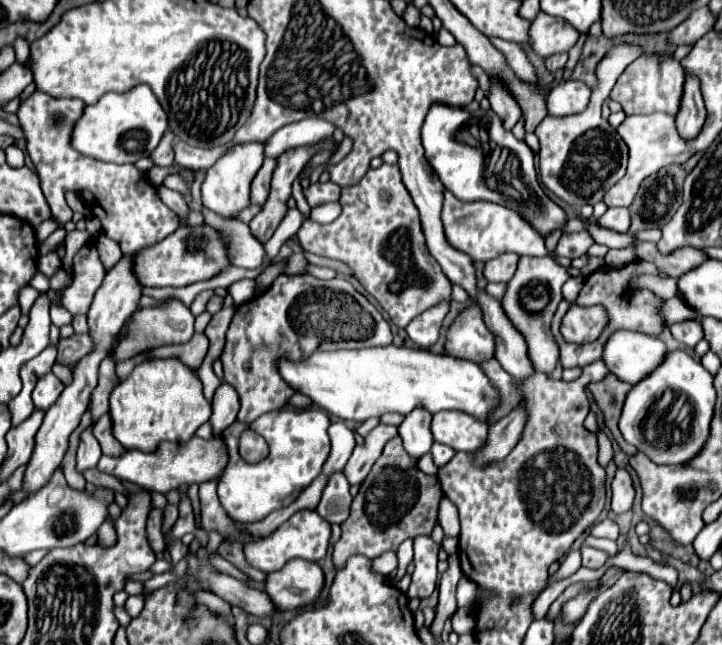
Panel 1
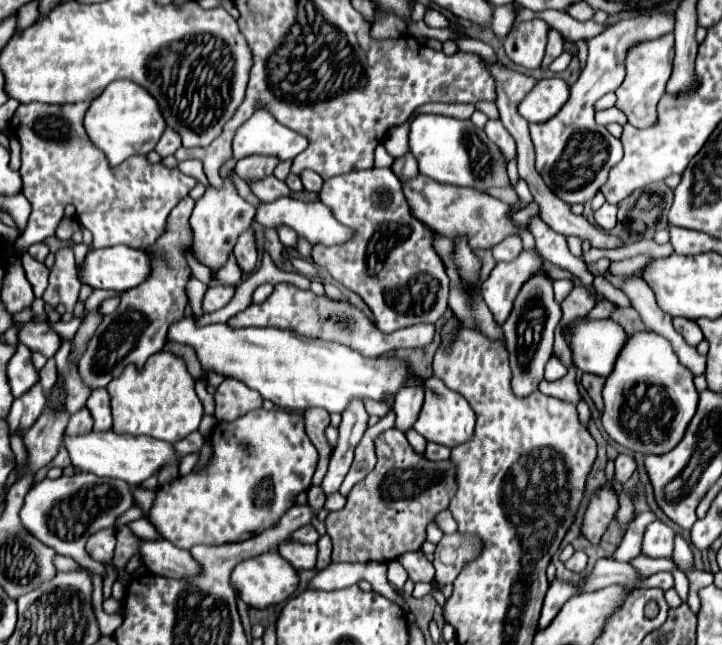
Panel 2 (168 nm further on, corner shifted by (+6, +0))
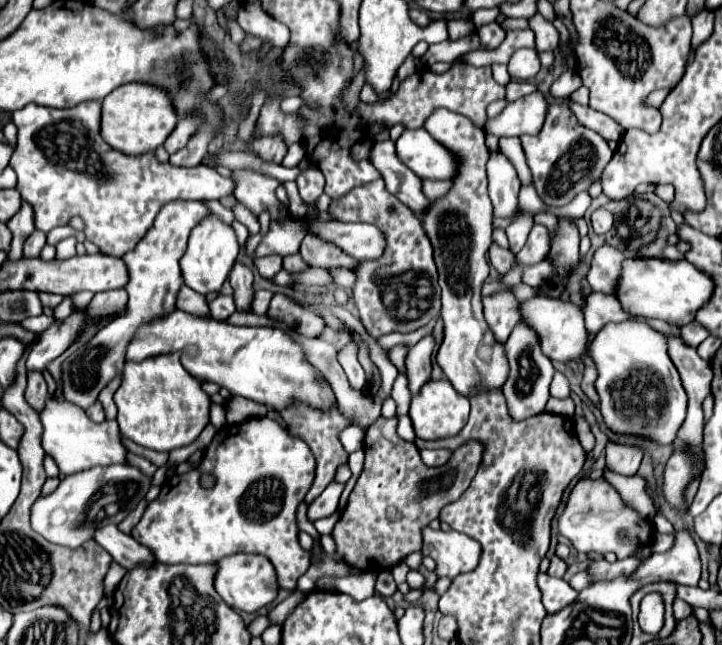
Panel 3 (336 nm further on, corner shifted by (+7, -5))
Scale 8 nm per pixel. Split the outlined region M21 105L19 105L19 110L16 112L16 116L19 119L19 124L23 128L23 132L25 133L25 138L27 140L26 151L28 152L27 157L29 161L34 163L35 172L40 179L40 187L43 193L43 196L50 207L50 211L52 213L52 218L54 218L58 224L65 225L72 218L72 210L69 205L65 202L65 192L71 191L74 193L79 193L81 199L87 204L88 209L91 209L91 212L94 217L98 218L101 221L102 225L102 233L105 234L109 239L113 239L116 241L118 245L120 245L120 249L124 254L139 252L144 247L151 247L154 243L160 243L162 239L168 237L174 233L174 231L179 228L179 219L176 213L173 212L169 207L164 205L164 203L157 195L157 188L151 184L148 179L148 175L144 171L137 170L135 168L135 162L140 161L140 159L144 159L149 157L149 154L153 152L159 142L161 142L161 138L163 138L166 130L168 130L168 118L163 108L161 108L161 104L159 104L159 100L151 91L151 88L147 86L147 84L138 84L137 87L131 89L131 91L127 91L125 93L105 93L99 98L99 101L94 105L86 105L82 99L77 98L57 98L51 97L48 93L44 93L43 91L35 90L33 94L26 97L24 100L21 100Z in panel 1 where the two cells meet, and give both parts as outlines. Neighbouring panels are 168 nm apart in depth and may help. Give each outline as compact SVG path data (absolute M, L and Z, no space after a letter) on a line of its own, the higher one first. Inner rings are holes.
M147 84L125 93L105 93L94 105L86 105L71 133L71 146L86 157L106 163L135 164L149 157L168 130L168 118Z
M35 90L20 104L16 116L27 140L27 157L35 164L43 196L58 224L65 225L72 219L72 210L65 202L65 192L71 191L79 193L93 216L101 221L101 232L116 241L124 254L160 243L179 228L178 216L161 201L146 172L137 170L135 164L106 163L86 157L71 146L74 123L86 107L82 99L51 97Z

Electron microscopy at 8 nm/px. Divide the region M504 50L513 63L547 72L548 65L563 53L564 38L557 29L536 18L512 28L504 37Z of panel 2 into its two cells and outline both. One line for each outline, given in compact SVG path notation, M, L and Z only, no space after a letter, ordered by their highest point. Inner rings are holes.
M532 19L512 28L504 37L504 50L510 61L528 70L541 68L550 25Z
M550 28L547 32L547 45L545 49L545 56L541 62L541 70L548 71L548 65L554 61L555 58L559 58L564 51L564 38L562 33L557 29Z

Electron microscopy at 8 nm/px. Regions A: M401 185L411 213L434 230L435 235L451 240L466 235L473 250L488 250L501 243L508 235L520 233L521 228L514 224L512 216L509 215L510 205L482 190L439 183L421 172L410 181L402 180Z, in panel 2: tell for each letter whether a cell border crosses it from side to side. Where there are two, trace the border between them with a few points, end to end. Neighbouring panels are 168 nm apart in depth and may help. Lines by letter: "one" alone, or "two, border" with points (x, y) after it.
A: one

